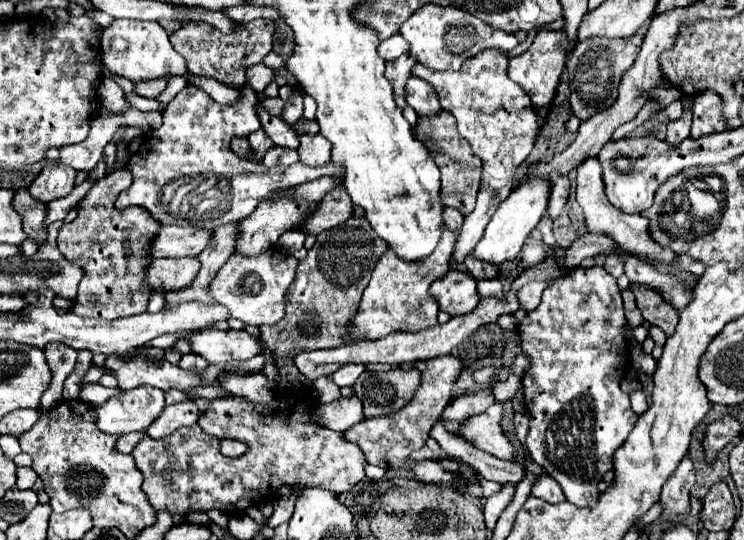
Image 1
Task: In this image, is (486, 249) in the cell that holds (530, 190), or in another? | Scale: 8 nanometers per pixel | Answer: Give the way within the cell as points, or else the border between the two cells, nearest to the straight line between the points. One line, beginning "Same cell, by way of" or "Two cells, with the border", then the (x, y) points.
Same cell, by way of (513, 220)

